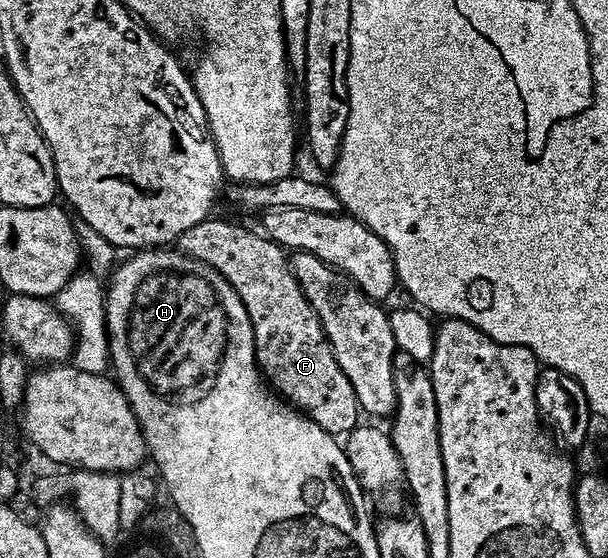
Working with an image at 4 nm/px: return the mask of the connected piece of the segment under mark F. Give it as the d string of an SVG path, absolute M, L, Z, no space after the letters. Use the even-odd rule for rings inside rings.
M212 216L201 224L193 224L193 228L188 228L186 232L181 232L177 246L183 253L221 272L237 296L241 296L253 324L255 359L271 389L296 410L312 418L325 432L336 436L346 435L355 429L361 418L353 384L349 384L349 376L341 372L341 364L337 364L337 356L333 356L333 348L321 328L321 320L317 320L317 312L313 312L309 300L305 300L305 292L301 292L301 284L297 284L293 276L288 251L266 234L255 230Z

